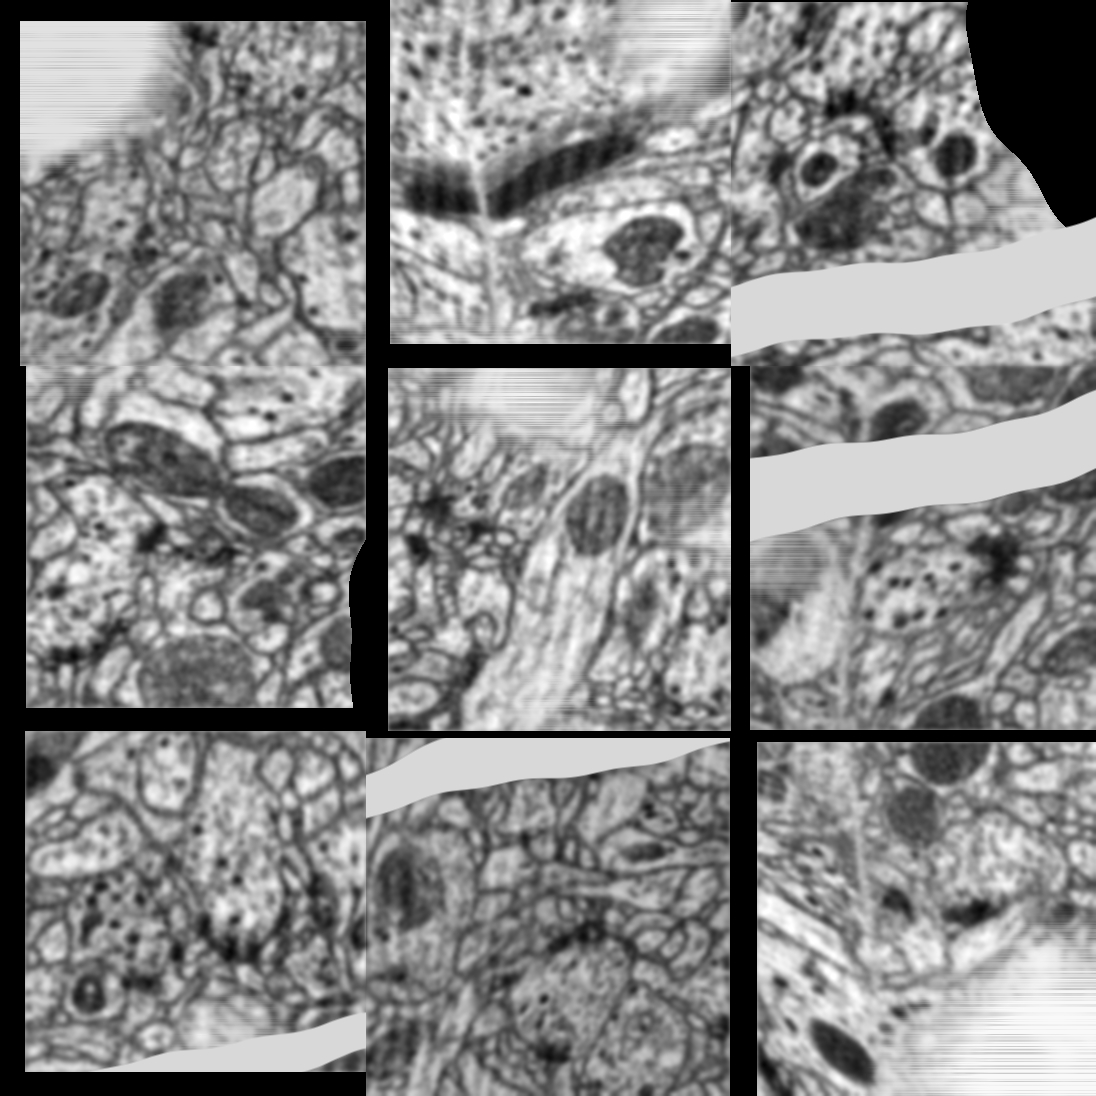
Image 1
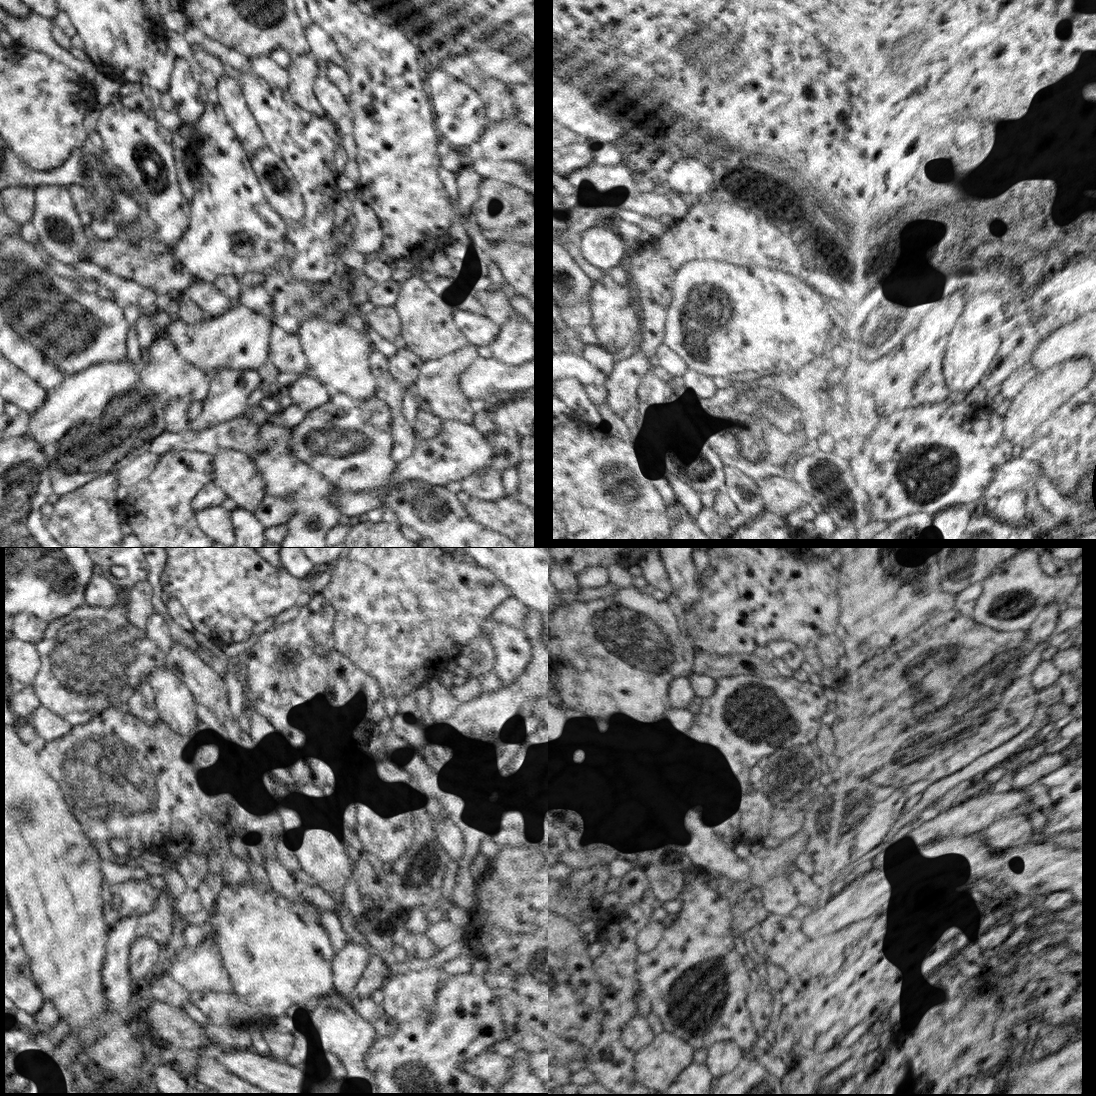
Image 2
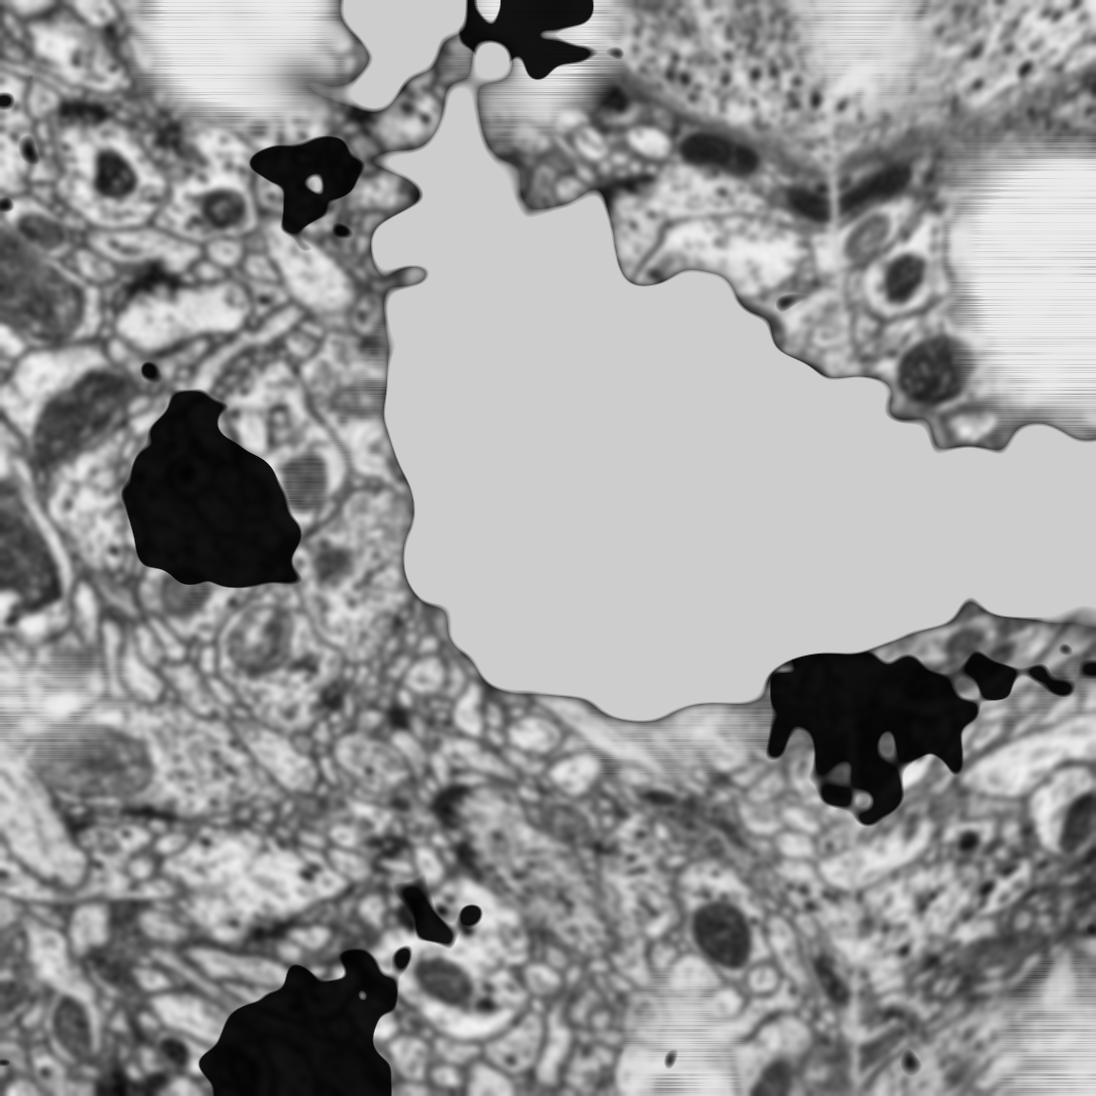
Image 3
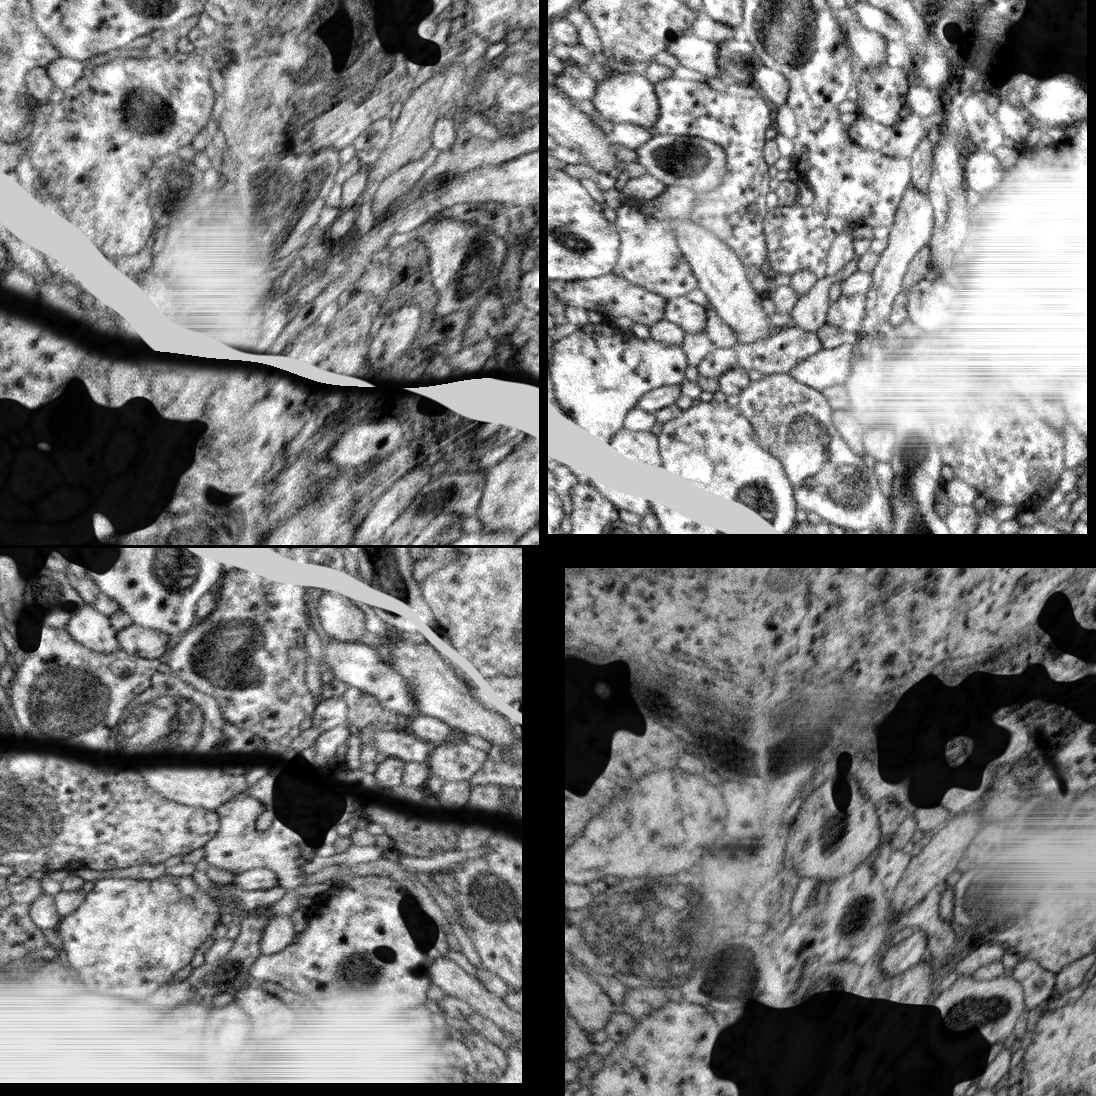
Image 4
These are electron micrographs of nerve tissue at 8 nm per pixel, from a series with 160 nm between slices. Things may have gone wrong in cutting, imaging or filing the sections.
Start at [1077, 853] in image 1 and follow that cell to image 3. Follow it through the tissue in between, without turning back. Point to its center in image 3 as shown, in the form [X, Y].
[575, 776]

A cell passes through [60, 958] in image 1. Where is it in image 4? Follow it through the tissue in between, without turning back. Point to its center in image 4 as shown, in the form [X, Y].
[982, 171]

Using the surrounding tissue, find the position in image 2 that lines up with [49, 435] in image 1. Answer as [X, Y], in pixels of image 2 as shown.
[222, 401]

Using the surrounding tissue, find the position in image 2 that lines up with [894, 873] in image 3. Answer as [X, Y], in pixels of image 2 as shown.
[853, 923]

